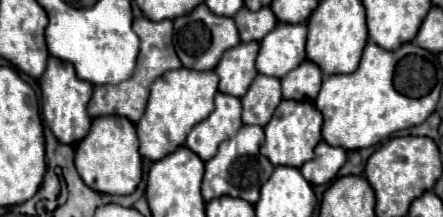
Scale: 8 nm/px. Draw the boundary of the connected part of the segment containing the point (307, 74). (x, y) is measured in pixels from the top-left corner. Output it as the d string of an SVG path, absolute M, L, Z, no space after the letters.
M303 61L297 69L293 69L289 75L281 79L283 99L315 101L321 89L321 81L323 81L321 69L311 61Z

